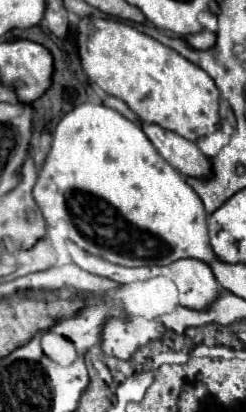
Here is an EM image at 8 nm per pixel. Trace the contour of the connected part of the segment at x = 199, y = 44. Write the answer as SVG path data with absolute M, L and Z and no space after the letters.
M195 33L185 37L193 49L209 49L215 43L215 33Z

